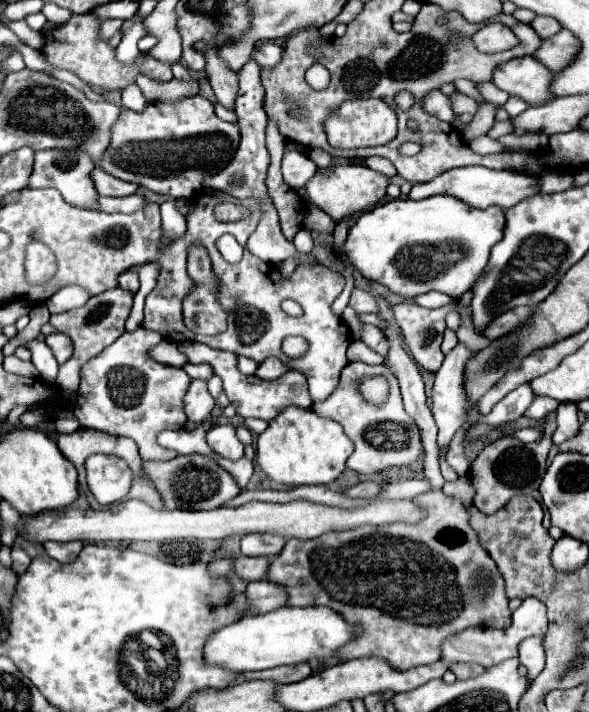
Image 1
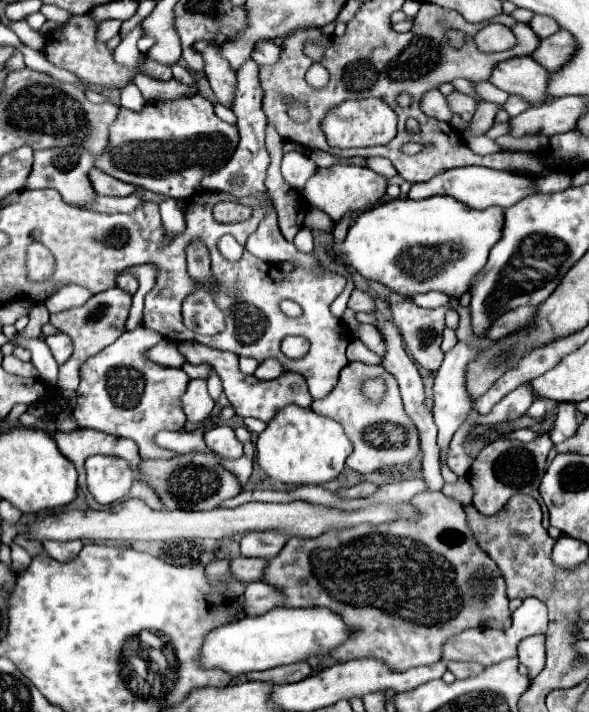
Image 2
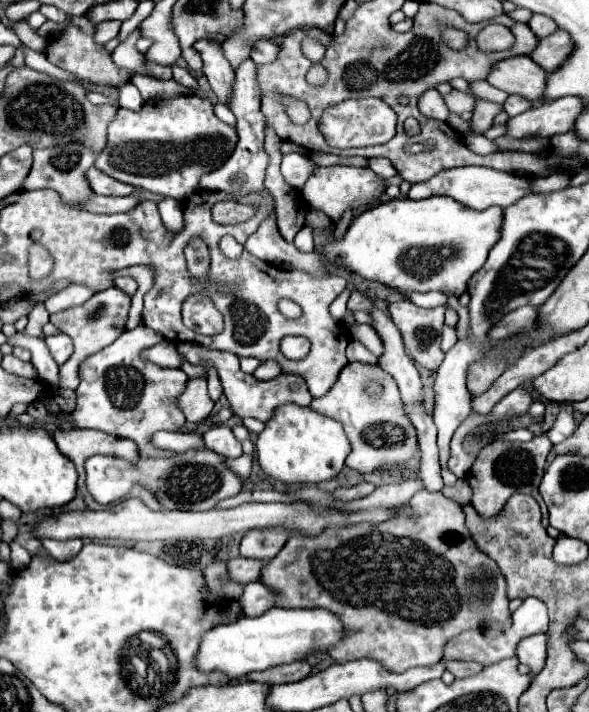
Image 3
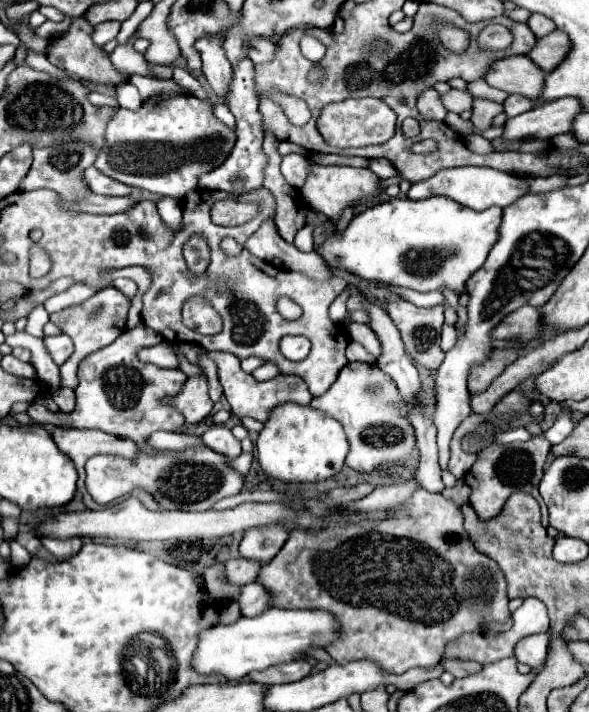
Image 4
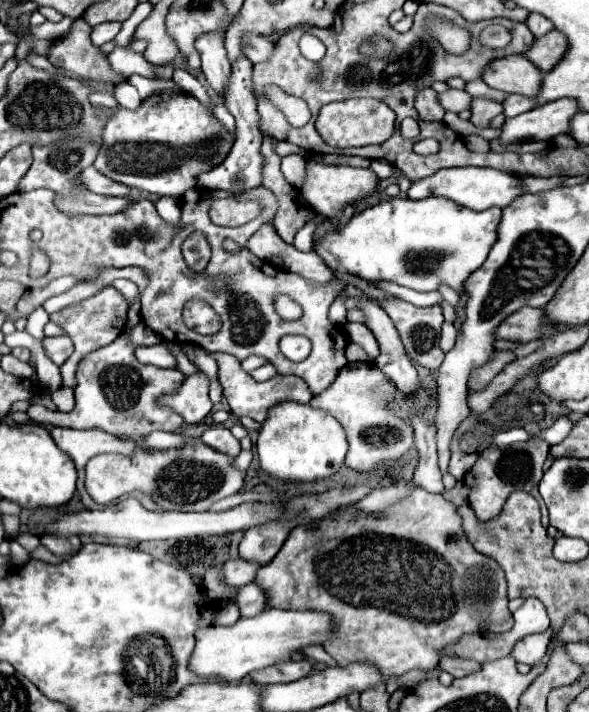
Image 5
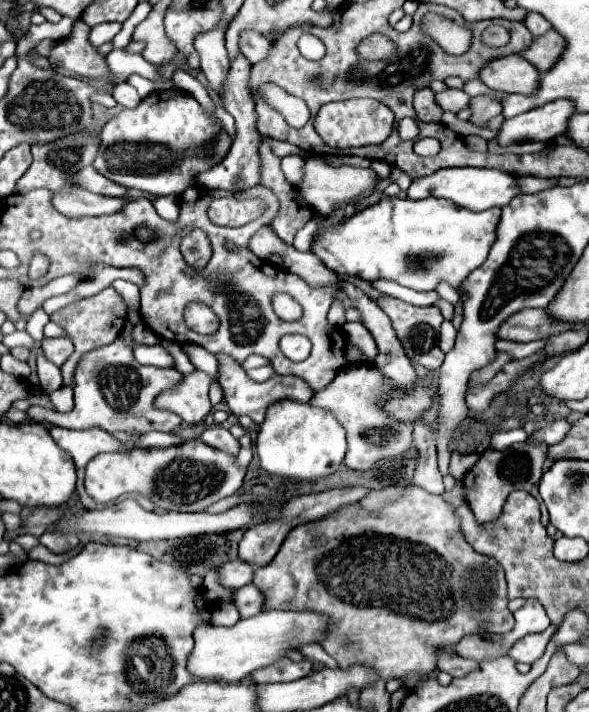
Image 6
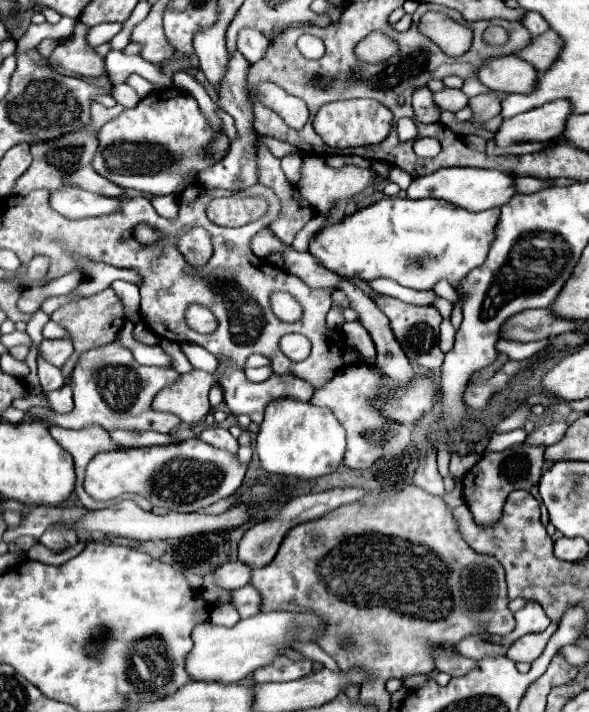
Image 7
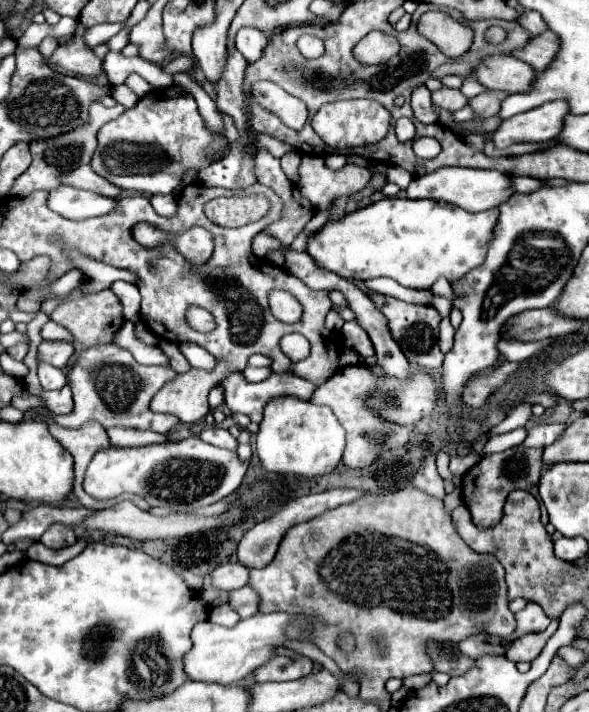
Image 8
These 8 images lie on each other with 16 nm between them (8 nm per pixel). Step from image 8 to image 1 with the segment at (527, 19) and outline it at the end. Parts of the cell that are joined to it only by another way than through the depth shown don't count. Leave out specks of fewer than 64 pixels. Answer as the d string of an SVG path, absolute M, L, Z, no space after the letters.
M536 16L536 20L530 24L542 38L550 38L554 36L556 32L562 30L560 22L556 18L550 18L550 16Z

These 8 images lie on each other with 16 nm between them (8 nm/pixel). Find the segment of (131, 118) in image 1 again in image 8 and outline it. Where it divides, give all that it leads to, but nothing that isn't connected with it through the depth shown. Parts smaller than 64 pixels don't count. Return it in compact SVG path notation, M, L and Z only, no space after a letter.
M178 86L160 88L144 96L134 108L124 110L116 120L104 124L98 132L98 148L92 170L108 182L146 194L176 194L184 188L188 170L202 170L222 158L228 140L206 128L196 100Z

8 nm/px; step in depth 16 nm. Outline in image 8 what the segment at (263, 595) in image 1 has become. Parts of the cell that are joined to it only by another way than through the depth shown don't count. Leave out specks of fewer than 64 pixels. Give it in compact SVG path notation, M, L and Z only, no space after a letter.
M250 586L230 592L230 606L240 614L240 618L254 616L258 612L258 602L260 602L260 598L254 592L254 588L250 588Z

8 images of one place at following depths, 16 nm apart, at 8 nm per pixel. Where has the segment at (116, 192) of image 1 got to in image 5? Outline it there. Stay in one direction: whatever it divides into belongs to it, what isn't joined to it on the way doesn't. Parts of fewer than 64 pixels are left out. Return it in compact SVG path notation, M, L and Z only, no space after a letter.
M94 166L86 168L82 174L80 174L80 180L82 184L94 192L94 194L104 194L104 196L128 196L130 194L130 188L124 186L124 184L116 184L114 180L110 180L108 176L96 172Z

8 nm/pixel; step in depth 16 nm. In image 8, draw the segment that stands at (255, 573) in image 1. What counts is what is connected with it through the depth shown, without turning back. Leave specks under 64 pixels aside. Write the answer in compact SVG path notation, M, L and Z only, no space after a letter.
M232 562L232 564L222 564L212 572L212 582L216 588L220 590L236 590L248 584L250 578L250 568L240 564L240 562Z

